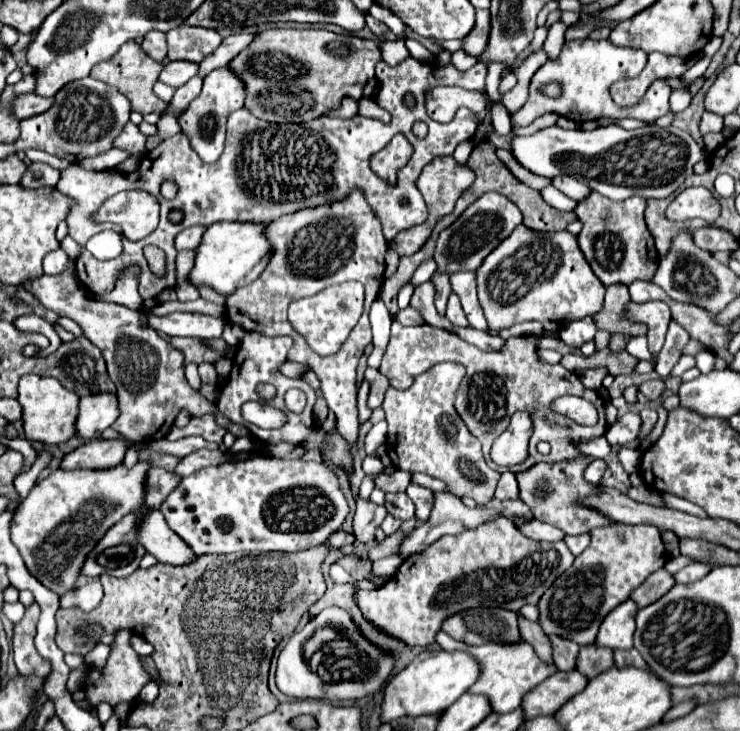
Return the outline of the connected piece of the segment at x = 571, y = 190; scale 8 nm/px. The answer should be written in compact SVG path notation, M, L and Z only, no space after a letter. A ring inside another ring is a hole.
M556 176L556 178L552 178L552 186L554 188L558 188L562 194L566 194L568 198L572 198L572 200L576 200L576 202L580 202L580 200L584 200L586 196L588 196L588 186L584 186L582 182L578 182L576 178L572 178L572 176Z

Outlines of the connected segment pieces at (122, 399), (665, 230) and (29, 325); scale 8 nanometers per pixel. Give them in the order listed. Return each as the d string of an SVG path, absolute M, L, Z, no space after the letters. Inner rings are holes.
M74 266L56 276L44 274L40 278L28 278L28 282L22 282L22 286L44 308L76 320L82 326L84 336L102 350L108 374L118 390L116 394L120 416L112 424L112 428L122 436L142 442L160 440L166 438L176 414L182 408L186 408L192 416L202 416L216 410L210 400L206 400L200 392L188 386L184 378L184 356L180 354L180 350L172 348L162 336L158 336L158 332L148 326L146 316L118 304L96 302L92 298L86 298Z
M668 196L664 200L650 198L648 206L646 206L646 224L656 242L656 250L660 256L668 254L668 250L672 248L672 238L676 238L676 234L680 234L680 230L682 230L682 224L676 224L676 222L670 222L664 218L664 210L672 200L674 200L674 196Z
M38 314L18 316L18 318L14 320L14 326L16 326L20 332L40 332L40 334L44 334L44 336L50 340L50 346L48 346L46 350L40 348L40 354L36 354L38 358L44 358L44 356L52 354L52 352L62 344L62 340L58 338L58 334L56 334L56 330L52 328L52 324L46 322L46 320L44 320L42 316L38 316Z

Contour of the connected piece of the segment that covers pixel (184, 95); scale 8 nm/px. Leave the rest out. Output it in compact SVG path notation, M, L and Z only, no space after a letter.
M190 78L184 86L180 86L180 88L176 88L176 92L174 92L174 98L168 102L168 108L160 114L162 118L164 116L178 116L180 112L184 112L186 108L188 108L188 104L200 94L200 90L202 90L202 78Z

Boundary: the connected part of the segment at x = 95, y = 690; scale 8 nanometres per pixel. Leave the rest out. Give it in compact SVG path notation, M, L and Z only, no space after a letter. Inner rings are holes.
M116 630L114 632L114 640L110 644L110 656L108 656L106 666L102 670L98 670L98 668L90 668L88 670L88 678L84 682L84 690L86 690L86 700L90 704L108 702L108 704L116 706L116 704L122 704L122 702L134 702L138 698L140 690L152 680L150 674L142 668L140 656L130 646L130 636L132 634L128 630Z

